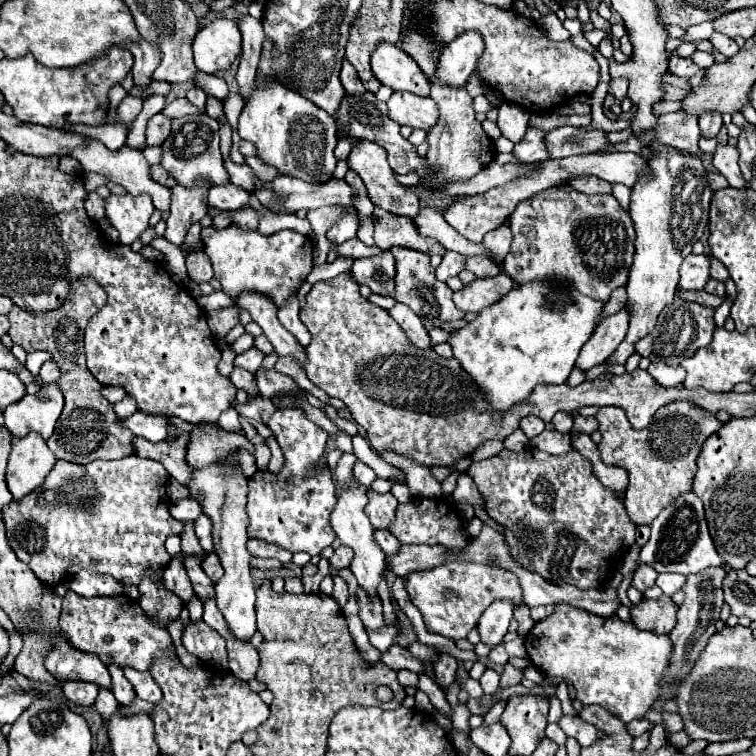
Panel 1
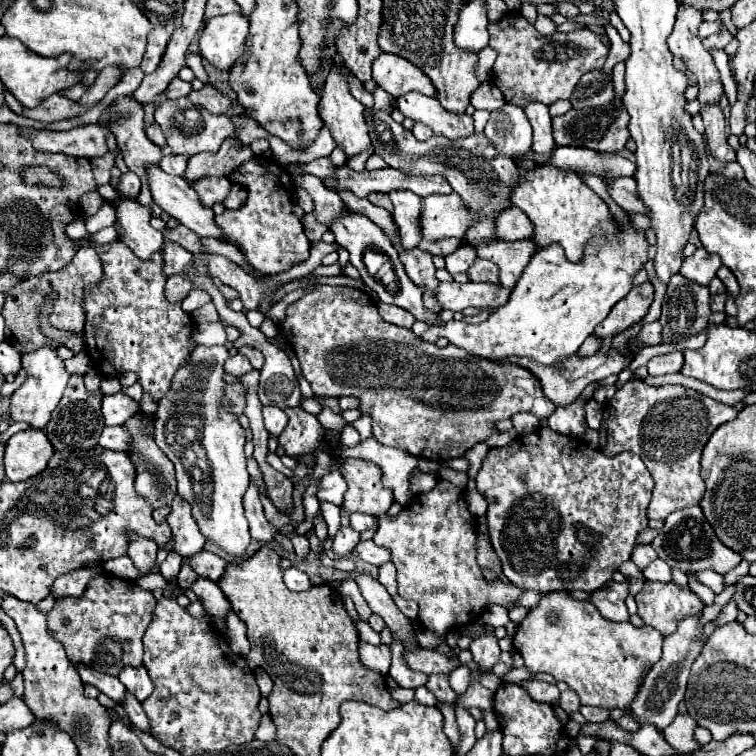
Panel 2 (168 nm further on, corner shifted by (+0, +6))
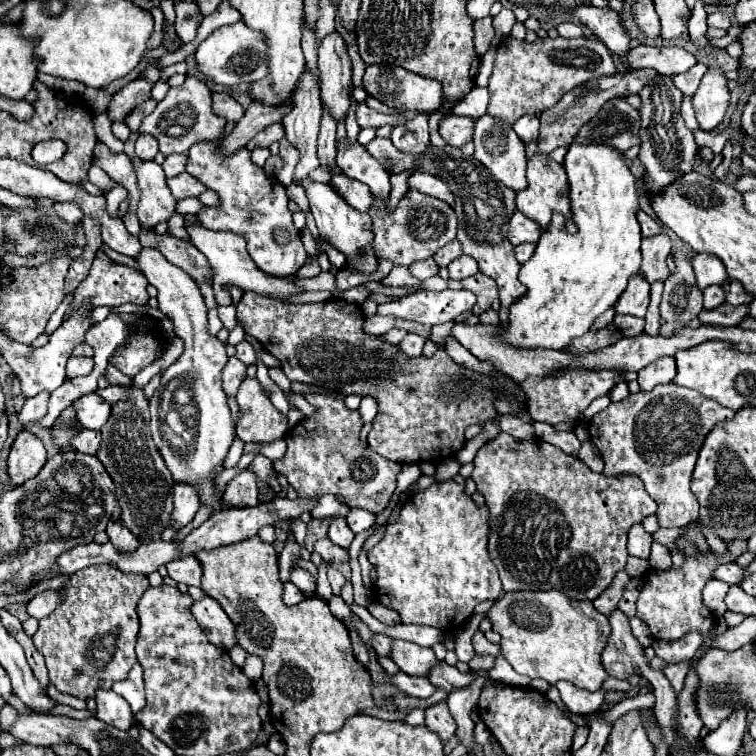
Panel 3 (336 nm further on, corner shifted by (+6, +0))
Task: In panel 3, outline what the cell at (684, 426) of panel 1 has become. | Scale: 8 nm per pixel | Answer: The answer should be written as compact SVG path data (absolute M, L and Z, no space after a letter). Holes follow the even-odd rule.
M668 383L668 385L658 385L652 391L640 391L636 395L628 395L624 401L610 403L608 409L600 411L590 419L590 441L598 447L606 463L604 465L606 477L634 473L644 481L646 491L650 491L650 495L658 503L656 517L660 527L684 527L698 519L698 499L690 491L690 479L700 447L716 423L730 421L732 417L734 417L732 409L722 407L720 403L700 395L698 391Z

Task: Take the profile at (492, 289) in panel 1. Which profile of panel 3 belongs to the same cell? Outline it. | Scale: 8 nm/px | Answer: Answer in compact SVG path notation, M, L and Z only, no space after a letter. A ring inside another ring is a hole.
M418 291L392 303L378 305L378 315L394 315L400 319L412 319L424 325L438 325L454 321L458 315L472 311L476 295L472 291Z

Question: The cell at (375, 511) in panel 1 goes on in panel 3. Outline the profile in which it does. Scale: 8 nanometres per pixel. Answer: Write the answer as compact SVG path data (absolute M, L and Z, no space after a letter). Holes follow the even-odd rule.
M306 395L306 399L318 409L318 415L304 419L288 431L284 437L288 451L284 459L274 463L274 469L286 475L288 483L300 497L332 493L342 497L346 505L366 509L370 513L380 513L386 509L396 489L396 475L400 473L402 465L376 455L372 449L360 447L360 413L346 409L342 399L324 395Z

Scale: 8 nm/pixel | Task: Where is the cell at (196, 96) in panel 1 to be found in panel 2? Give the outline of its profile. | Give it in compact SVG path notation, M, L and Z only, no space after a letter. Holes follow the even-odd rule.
M174 77L174 79L170 81L170 85L166 87L164 95L166 95L168 99L176 99L176 97L186 97L190 91L192 91L192 89L190 89L190 83Z

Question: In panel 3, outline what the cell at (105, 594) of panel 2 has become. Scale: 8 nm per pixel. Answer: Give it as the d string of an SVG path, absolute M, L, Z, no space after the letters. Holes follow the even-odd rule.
M110 565L102 567L86 567L86 571L78 571L72 575L72 581L64 585L64 601L58 605L54 613L40 621L40 629L34 633L36 649L46 657L46 667L50 671L50 683L60 691L80 699L94 697L96 689L110 689L114 681L126 679L128 671L136 663L136 635L138 635L138 599L144 595L148 585L146 575L122 573Z

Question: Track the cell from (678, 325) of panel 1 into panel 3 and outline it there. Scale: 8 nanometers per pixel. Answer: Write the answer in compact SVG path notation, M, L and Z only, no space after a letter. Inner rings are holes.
M672 253L676 259L676 273L664 283L660 317L664 325L660 335L674 335L674 331L686 327L702 311L702 291L696 285L690 257L686 253Z

